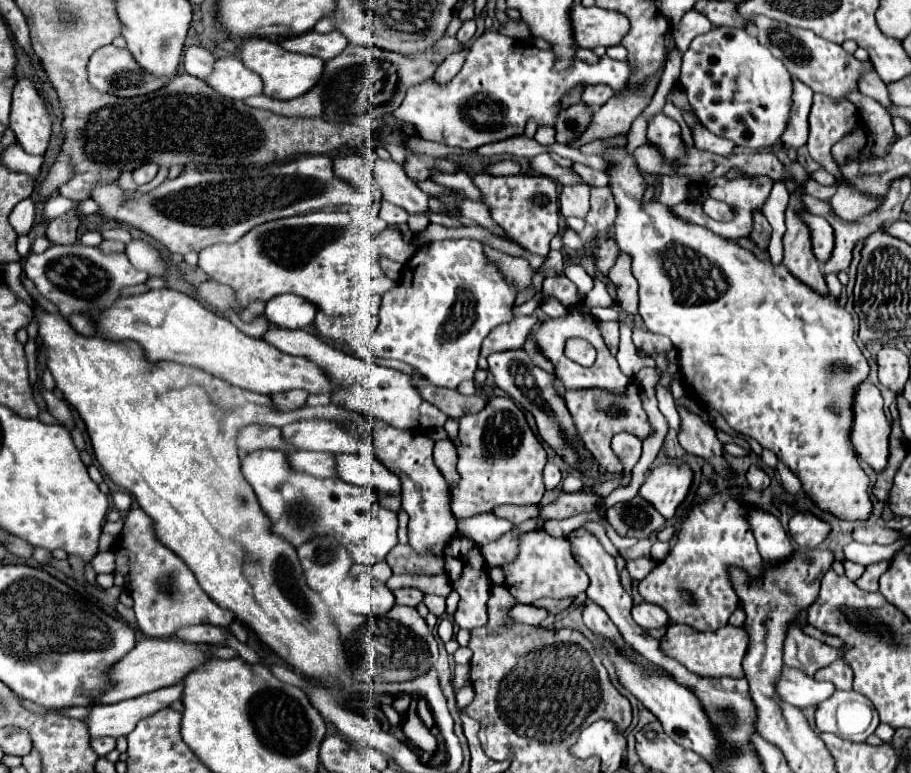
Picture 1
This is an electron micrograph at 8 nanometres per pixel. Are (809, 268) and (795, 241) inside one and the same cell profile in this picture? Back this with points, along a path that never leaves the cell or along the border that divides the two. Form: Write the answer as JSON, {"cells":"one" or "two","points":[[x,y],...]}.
{"cells":"one","points":[[809,275]]}

